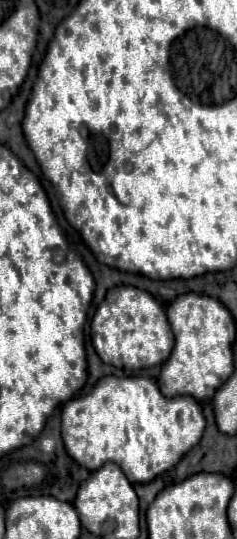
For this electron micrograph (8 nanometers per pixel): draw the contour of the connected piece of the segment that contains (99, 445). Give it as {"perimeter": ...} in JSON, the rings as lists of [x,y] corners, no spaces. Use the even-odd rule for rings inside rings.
{"perimeter":[[[103,376],[89,394],[65,402],[61,416],[63,442],[77,464],[97,470],[105,462],[115,462],[129,482],[141,484],[171,470],[199,442],[203,430],[205,416],[195,398],[167,398],[147,376]]]}

